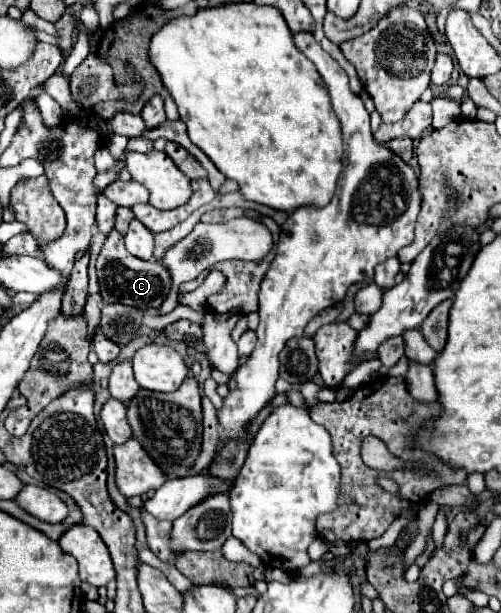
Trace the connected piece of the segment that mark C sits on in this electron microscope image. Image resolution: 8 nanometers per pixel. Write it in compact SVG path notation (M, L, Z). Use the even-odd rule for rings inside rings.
M116 229L108 233L102 245L102 251L96 261L96 271L100 279L100 293L106 303L124 303L138 309L160 307L166 295L170 293L170 285L172 285L172 279L166 267L158 261L142 261L130 255L124 247L124 237Z

